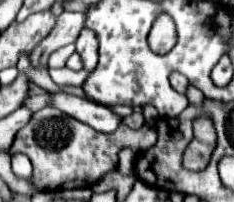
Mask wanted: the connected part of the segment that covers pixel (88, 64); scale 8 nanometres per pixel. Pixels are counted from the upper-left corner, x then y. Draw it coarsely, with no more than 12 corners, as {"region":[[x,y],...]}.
{"region":[[89,29],[77,37],[77,53],[83,69],[97,67],[97,37]]}

